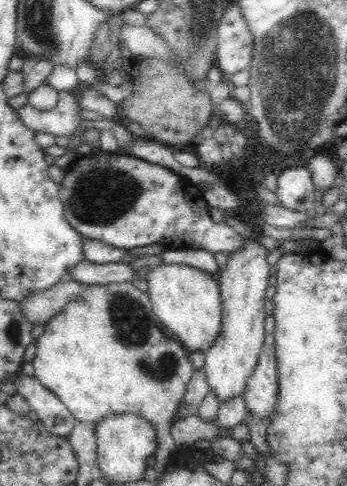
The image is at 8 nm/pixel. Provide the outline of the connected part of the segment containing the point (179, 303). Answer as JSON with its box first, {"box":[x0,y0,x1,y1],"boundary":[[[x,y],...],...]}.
{"box":[146,263,222,351],"boundary":[[[171,263],[150,268],[146,281],[152,310],[163,330],[182,342],[188,351],[208,350],[222,325],[222,299],[216,275],[188,265]]]}

